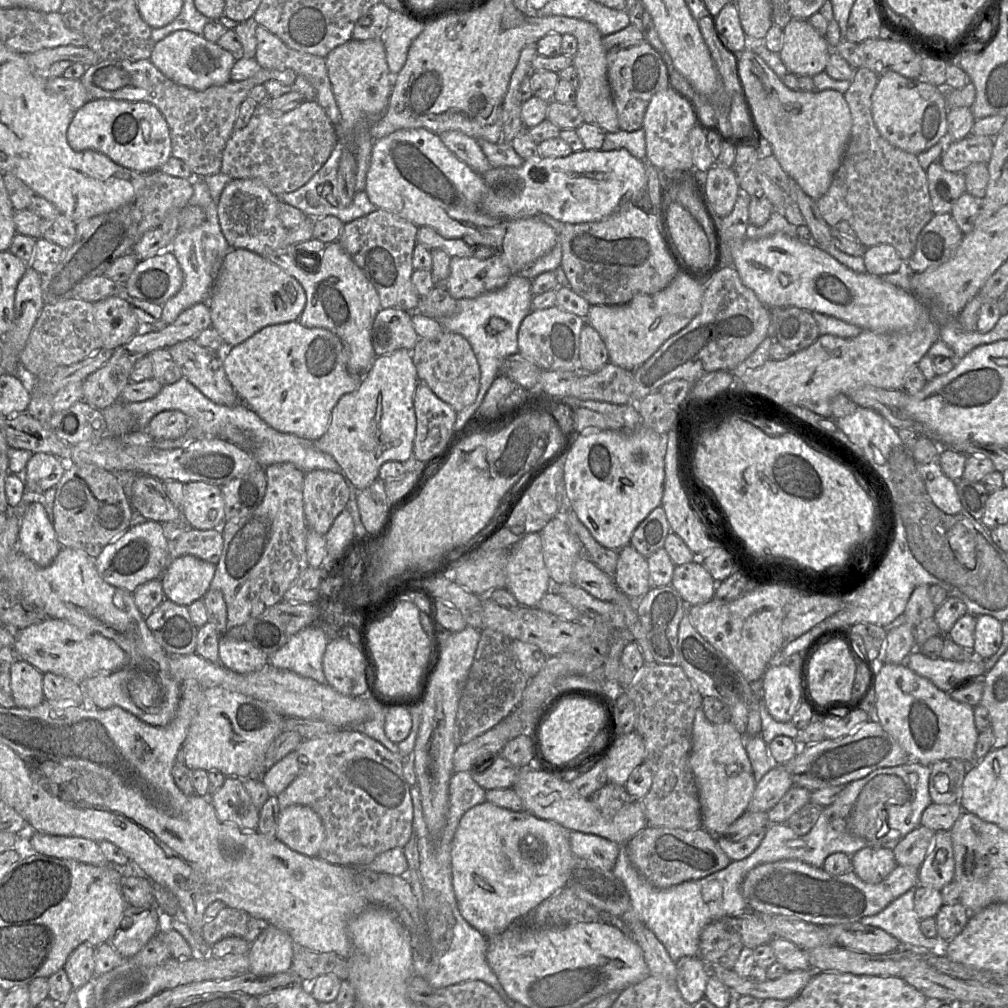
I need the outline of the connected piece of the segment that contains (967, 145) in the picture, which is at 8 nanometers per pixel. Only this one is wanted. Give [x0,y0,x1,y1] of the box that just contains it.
[939,136,994,172]

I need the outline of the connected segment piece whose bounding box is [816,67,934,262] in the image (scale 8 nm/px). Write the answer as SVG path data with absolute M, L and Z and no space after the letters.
M861 67L856 70L851 85L843 95L851 113L851 135L831 185L827 192L816 200L816 205L830 227L834 227L840 221L846 221L854 229L858 241L865 248L883 243L890 244L901 259L907 262L914 253L919 233L934 213L928 191L927 173L920 166L917 156L891 145L875 126L871 111L871 97L878 80L877 74L867 67Z

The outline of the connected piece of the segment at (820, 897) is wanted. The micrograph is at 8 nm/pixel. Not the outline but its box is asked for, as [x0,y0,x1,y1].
[741,860,919,926]

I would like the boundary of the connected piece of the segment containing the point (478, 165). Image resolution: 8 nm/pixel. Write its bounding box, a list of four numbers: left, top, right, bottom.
[440,131,492,175]

